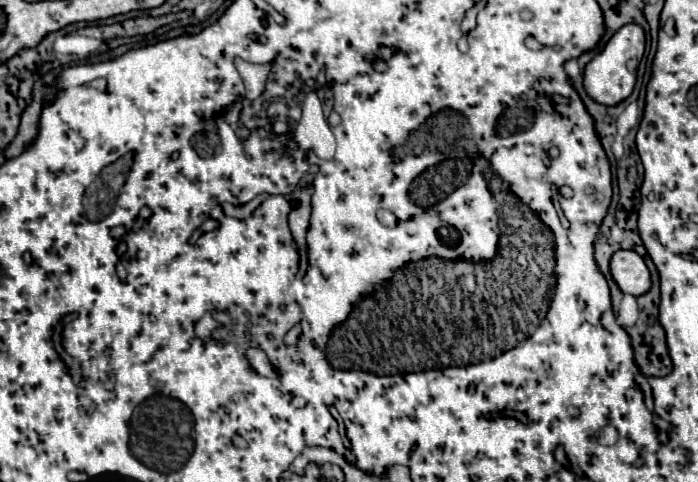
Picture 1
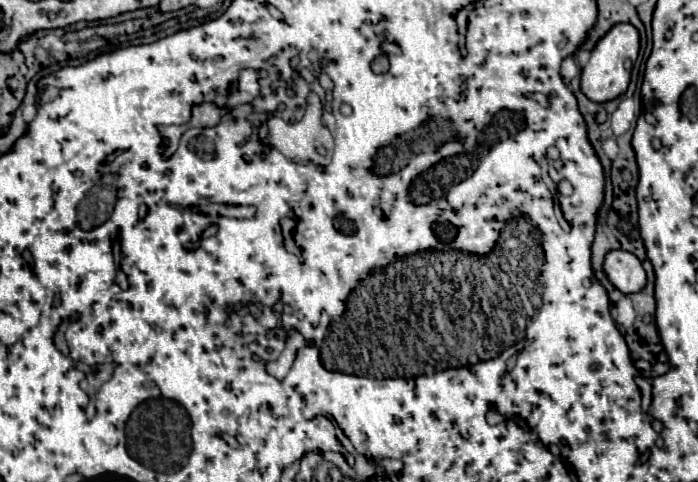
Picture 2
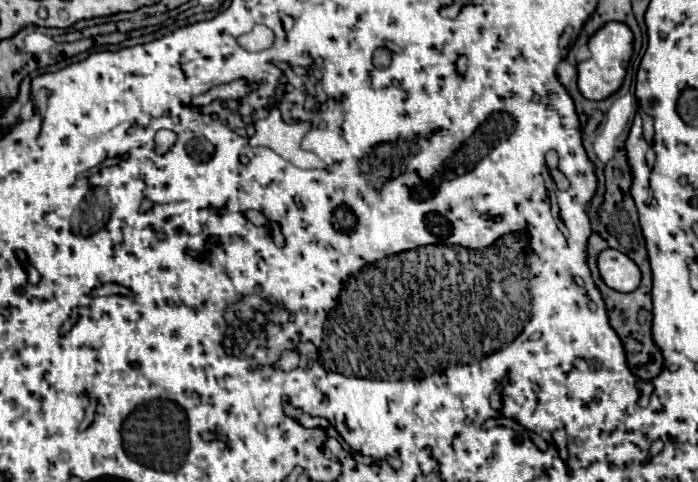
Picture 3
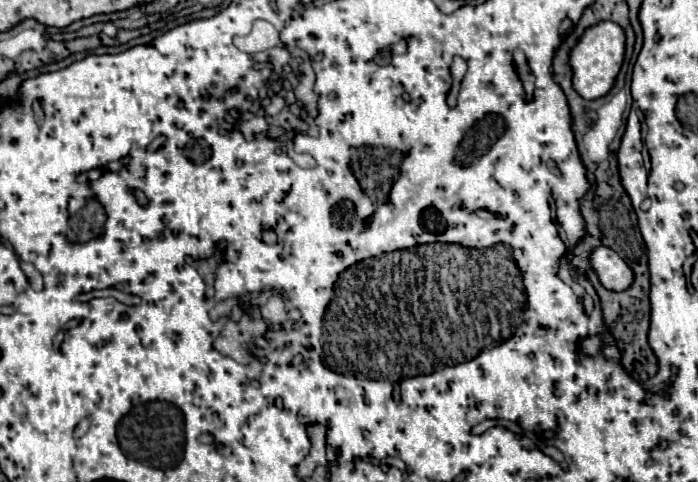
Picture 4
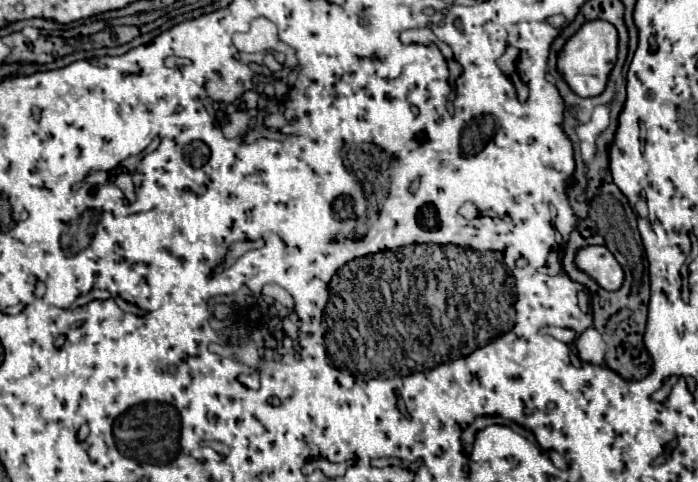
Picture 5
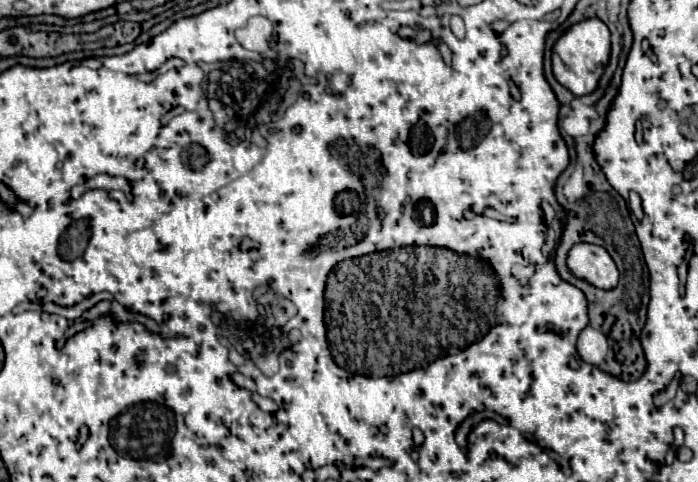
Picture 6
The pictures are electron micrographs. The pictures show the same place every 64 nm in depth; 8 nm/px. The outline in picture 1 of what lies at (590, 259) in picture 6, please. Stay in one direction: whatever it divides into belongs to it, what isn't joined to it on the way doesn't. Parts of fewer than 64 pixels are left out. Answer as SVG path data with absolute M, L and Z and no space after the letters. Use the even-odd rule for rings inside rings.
M618 250L612 256L610 270L624 294L642 296L652 286L648 266L646 266L644 258L640 254L636 254L634 250Z

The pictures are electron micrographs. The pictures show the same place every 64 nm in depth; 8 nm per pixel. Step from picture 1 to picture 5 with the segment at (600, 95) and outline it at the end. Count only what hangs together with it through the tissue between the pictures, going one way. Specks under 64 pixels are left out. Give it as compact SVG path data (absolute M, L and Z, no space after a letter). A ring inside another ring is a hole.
M592 20L592 24L584 24L584 28L580 28L580 32L576 32L566 42L564 50L558 56L558 70L578 96L592 98L604 92L616 58L618 58L618 32L614 24L608 24L606 20Z

